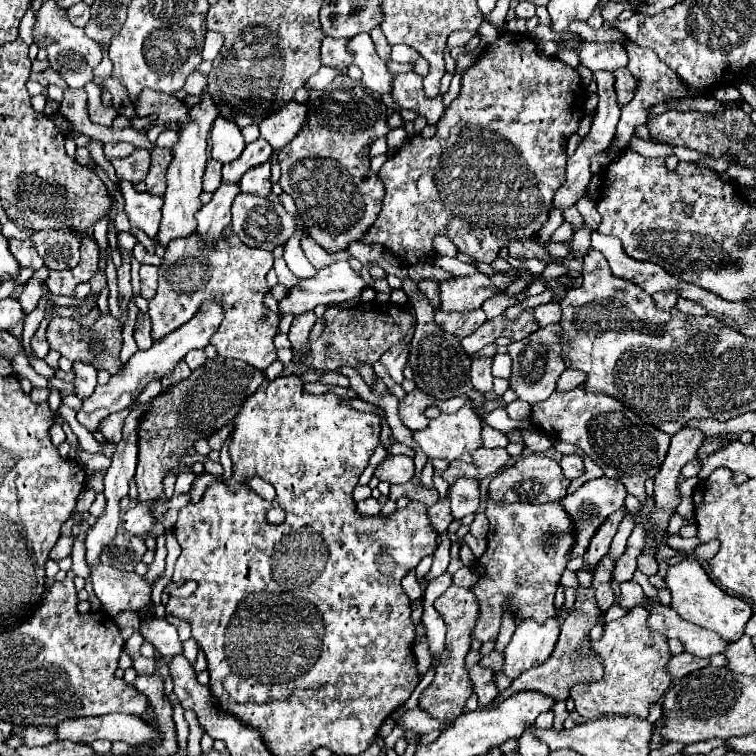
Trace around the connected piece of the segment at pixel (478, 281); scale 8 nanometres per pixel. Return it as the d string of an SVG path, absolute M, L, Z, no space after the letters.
M480 271L466 277L452 277L438 287L440 311L474 311L494 293L494 283Z

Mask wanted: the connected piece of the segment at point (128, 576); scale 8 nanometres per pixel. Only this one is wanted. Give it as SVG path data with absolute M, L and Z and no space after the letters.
M98 565L90 567L90 581L96 597L102 603L102 609L108 615L120 611L144 611L150 605L150 591L156 581L146 581L138 573L118 571L114 567Z

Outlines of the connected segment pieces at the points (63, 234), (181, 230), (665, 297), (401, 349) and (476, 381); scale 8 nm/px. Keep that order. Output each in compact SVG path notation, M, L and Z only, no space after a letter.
M36 231L32 237L34 247L38 251L38 255L44 259L48 269L66 269L66 267L74 267L80 259L80 251L78 251L78 235L70 235L70 231Z
M204 91L202 93L202 103L194 105L190 109L192 123L182 125L180 141L172 147L174 159L172 159L172 163L168 167L168 175L166 175L168 189L166 189L166 195L164 195L162 225L160 225L160 231L158 231L158 243L162 247L166 247L172 239L190 237L196 231L196 217L194 215L202 207L202 201L200 201L202 175L204 175L204 167L206 167L206 159L208 159L208 155L206 155L206 137L208 137L208 131L212 129L212 123L216 119L216 115L218 115L218 109L210 101L208 91Z
M662 291L662 293L658 293L658 295L654 295L654 299L656 299L656 303L660 303L660 305L666 305L666 307L660 307L660 309L670 309L670 307L674 307L674 303L676 303L676 299L678 299L678 293L674 291Z
M396 345L392 351L386 351L382 357L380 357L380 363L386 367L386 371L388 371L388 375L392 377L392 381L394 383L398 383L398 385L402 385L402 381L404 381L404 365L406 365L406 355L408 355L408 349L406 349L406 345Z
M486 357L486 359L482 359L482 361L472 363L472 371L470 371L474 389L480 391L480 393L484 393L484 395L486 395L488 391L492 391L492 379L494 379L494 377L492 377L490 367L492 367L492 359Z

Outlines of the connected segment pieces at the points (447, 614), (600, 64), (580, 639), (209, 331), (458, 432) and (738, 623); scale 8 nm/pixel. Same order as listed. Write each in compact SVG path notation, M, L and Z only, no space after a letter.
M452 585L442 597L438 597L434 601L434 609L444 617L444 623L448 627L446 651L438 663L434 681L420 697L420 707L424 711L428 711L430 717L444 723L442 731L446 731L454 725L454 719L458 719L458 715L462 715L466 699L472 695L472 683L470 683L468 671L464 669L464 657L466 657L470 641L472 641L470 639L470 625L474 625L474 619L478 617L478 603L474 603L474 593L470 589Z
M578 33L574 35L578 39L574 51L584 67L590 71L614 71L618 67L628 65L628 55L624 51L622 43L596 43L596 41L586 41Z
M580 587L580 591L576 593L574 613L562 623L560 637L558 637L556 649L550 655L550 659L542 667L534 667L530 671L524 671L518 679L512 681L512 685L502 695L498 695L494 699L494 703L500 703L502 699L506 699L510 695L514 695L518 691L528 691L528 689L542 691L542 693L554 697L556 701L564 701L564 699L568 699L572 685L600 681L604 675L604 665L602 665L602 659L598 655L594 655L594 651L590 649L590 641L588 641L588 633L600 621L600 615L602 615L602 611L594 603L594 589Z
M204 301L196 315L184 323L182 327L178 327L176 331L172 331L170 335L166 335L164 339L160 339L158 343L154 343L150 349L146 351L136 351L130 361L126 363L126 371L122 371L122 375L116 375L112 377L106 385L98 385L96 391L82 399L82 407L76 411L76 419L80 425L84 425L88 431L96 431L98 429L98 423L102 417L110 415L110 413L116 413L128 405L132 405L132 399L138 397L138 393L142 391L142 387L146 387L148 381L156 379L156 377L164 377L170 369L174 369L174 365L186 357L188 351L192 349L204 349L208 343L210 343L210 337L216 333L218 325L222 323L224 319L224 309L218 301Z
M462 407L454 413L444 413L440 411L438 417L430 419L426 429L420 431L412 431L414 441L418 443L418 447L428 455L428 457L438 457L438 459L446 459L446 461L470 461L470 451L480 447L480 431L482 431L482 421L480 417L474 413L472 407Z
M684 557L678 565L668 567L666 585L672 591L672 609L684 621L690 621L698 627L718 633L726 643L738 641L744 635L744 627L752 617L752 607L744 599L732 597L724 593L720 587L716 587L694 557Z

